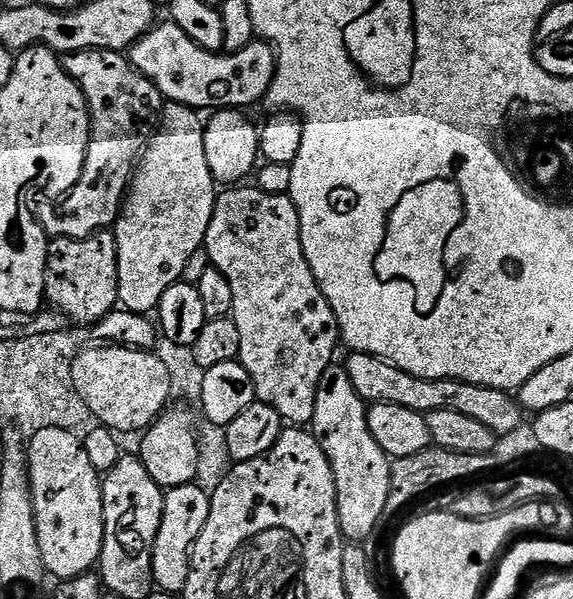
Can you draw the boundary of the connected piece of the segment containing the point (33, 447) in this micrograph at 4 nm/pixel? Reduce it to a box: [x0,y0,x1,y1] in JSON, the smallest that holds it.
[26,428,103,582]

